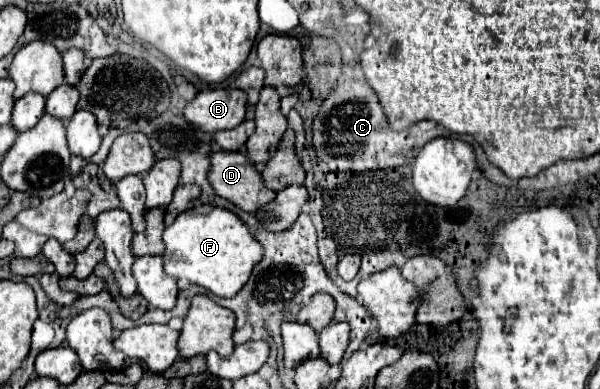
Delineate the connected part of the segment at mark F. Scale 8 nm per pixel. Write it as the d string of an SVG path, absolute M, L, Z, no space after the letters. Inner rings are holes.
M200 204L182 212L164 230L162 240L166 244L164 272L172 278L186 278L192 284L204 286L220 298L232 298L238 294L264 254L262 246L236 214L212 204Z

